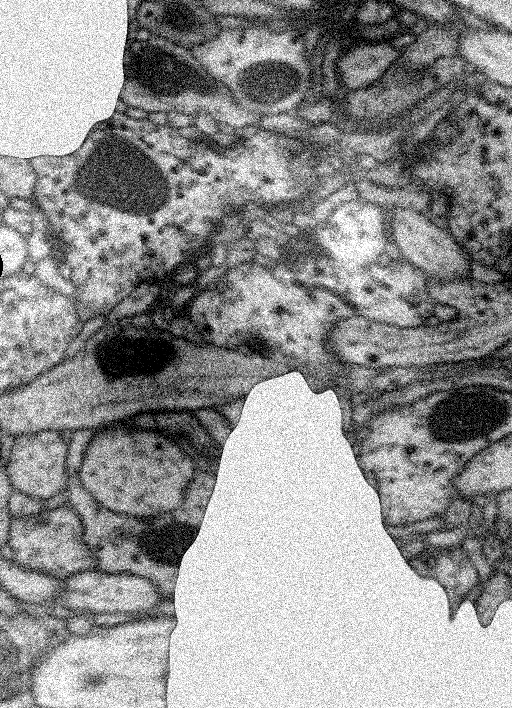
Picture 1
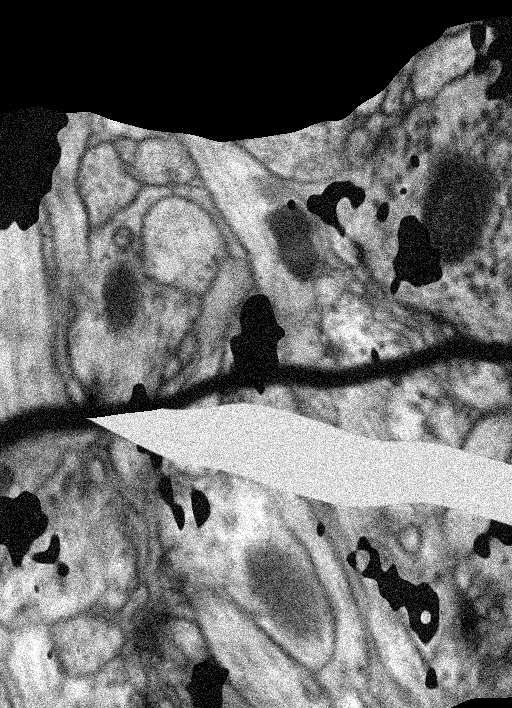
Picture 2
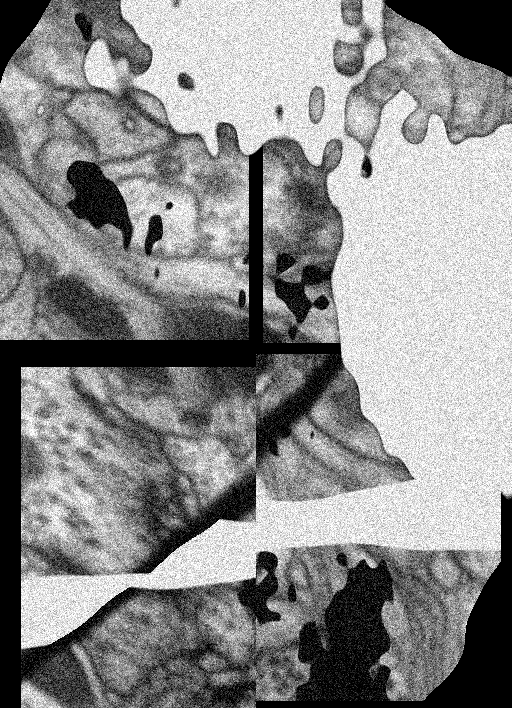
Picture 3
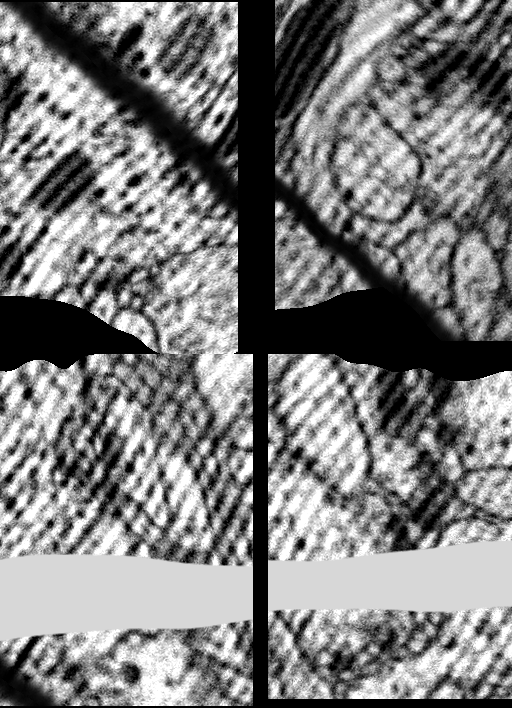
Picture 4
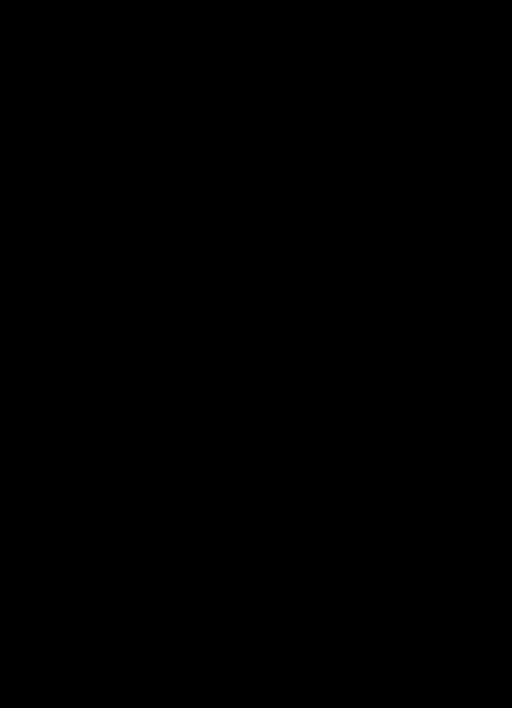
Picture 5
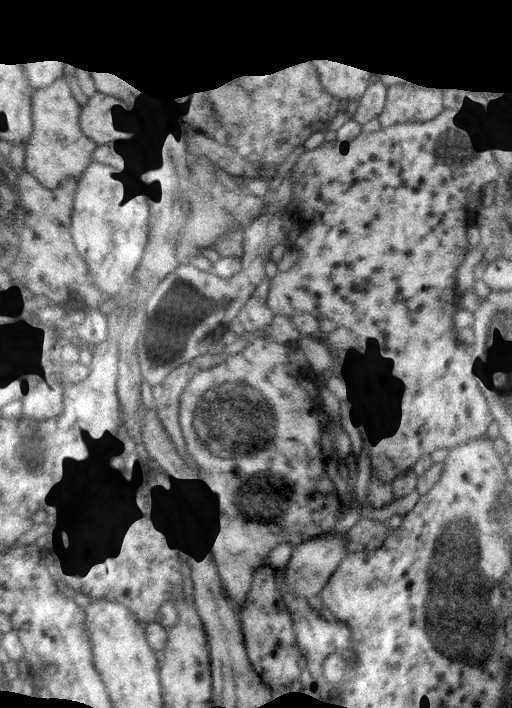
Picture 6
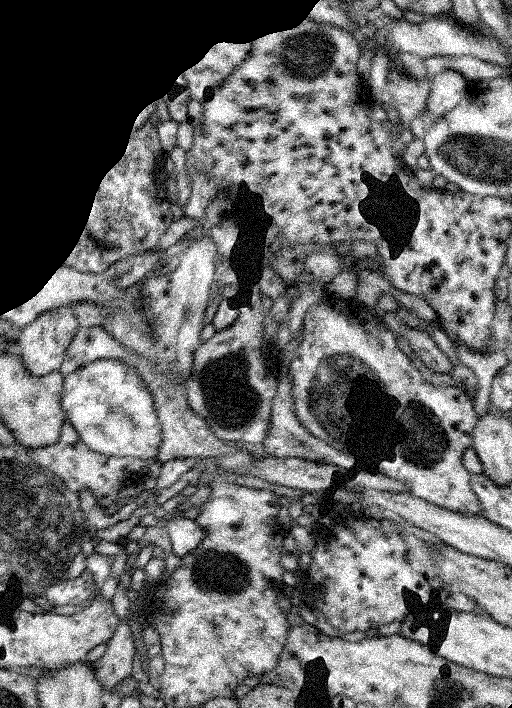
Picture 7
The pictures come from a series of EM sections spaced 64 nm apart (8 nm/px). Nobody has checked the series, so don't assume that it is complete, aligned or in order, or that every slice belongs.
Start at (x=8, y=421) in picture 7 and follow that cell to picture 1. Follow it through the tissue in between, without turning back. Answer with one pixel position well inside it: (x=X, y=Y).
(x=50, y=543)

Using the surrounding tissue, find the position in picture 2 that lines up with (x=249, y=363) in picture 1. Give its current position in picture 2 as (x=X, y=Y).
(x=313, y=341)

